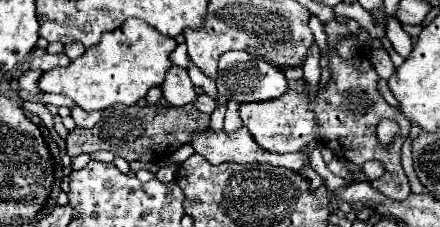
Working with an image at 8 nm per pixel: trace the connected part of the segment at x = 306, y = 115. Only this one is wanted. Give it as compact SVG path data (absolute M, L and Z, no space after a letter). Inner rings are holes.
M332 18L324 22L324 32L328 36L328 62L330 62L328 84L322 86L318 82L316 94L312 98L306 90L304 78L290 80L288 92L284 92L284 96L280 98L240 104L240 118L244 126L250 130L252 138L268 152L280 152L280 154L300 152L310 142L322 140L322 144L328 146L336 154L336 158L344 158L360 166L368 160L380 160L386 166L386 172L382 178L374 180L372 186L392 200L398 200L398 202L406 200L412 192L400 164L400 148L410 134L410 122L398 108L392 108L380 94L378 90L380 78L374 66L370 64L366 52L358 52L350 60L344 60L336 54L336 42L352 36L348 26ZM382 118L390 118L400 124L400 136L392 142L390 150L384 150L376 140L376 124Z

